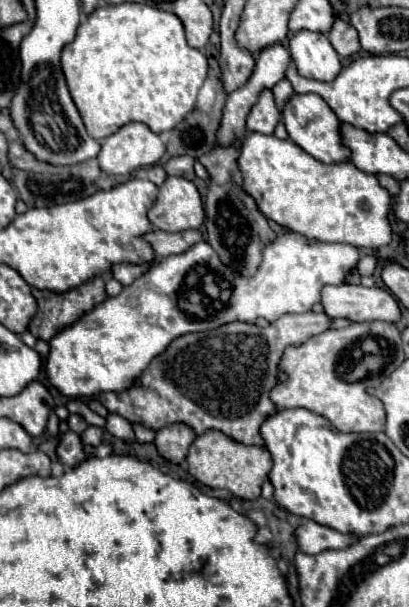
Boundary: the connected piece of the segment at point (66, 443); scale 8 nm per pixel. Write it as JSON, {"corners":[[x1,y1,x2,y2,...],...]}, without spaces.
{"corners":[[68,431,56,447,56,457,64,467,76,467,86,457,86,453,82,449,80,435]]}

